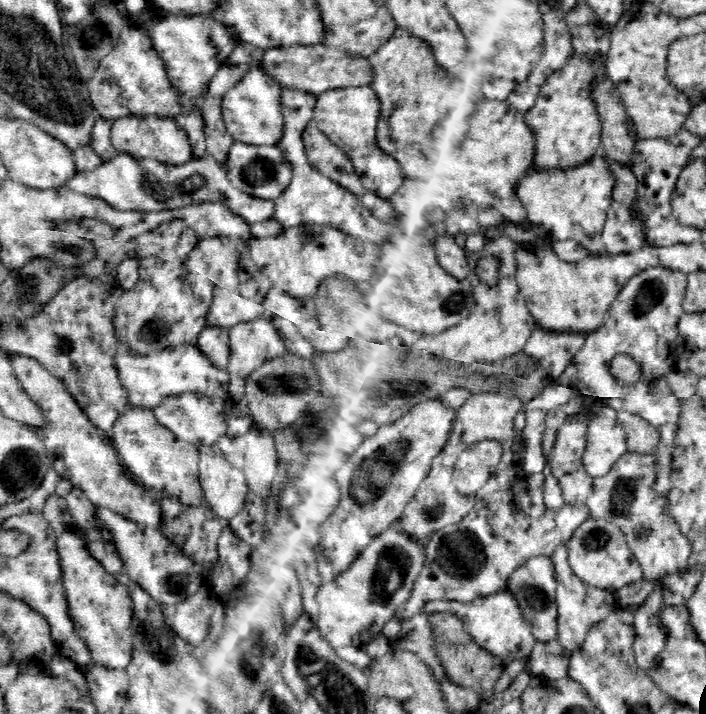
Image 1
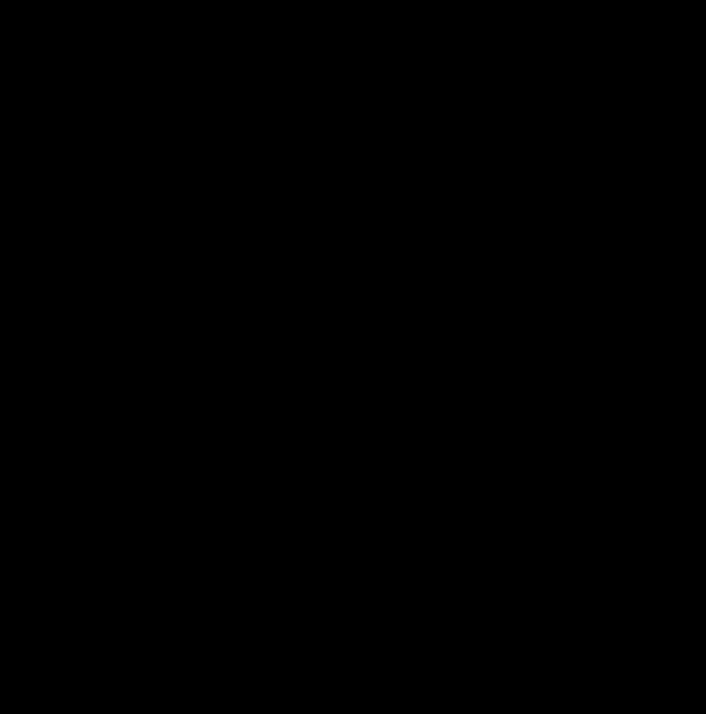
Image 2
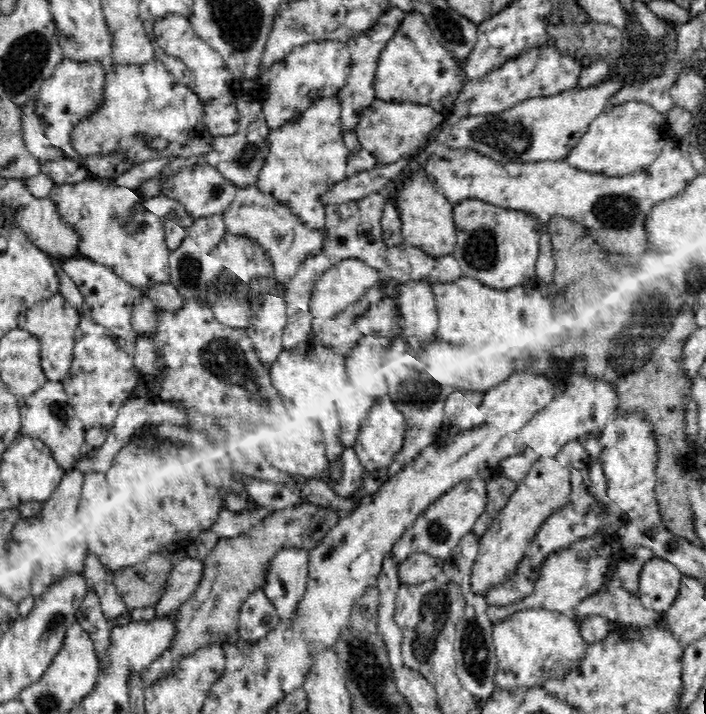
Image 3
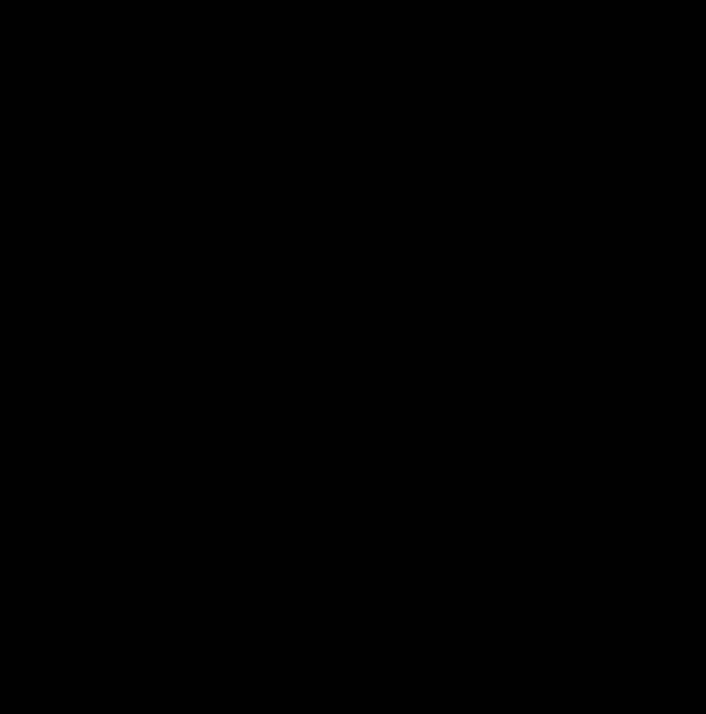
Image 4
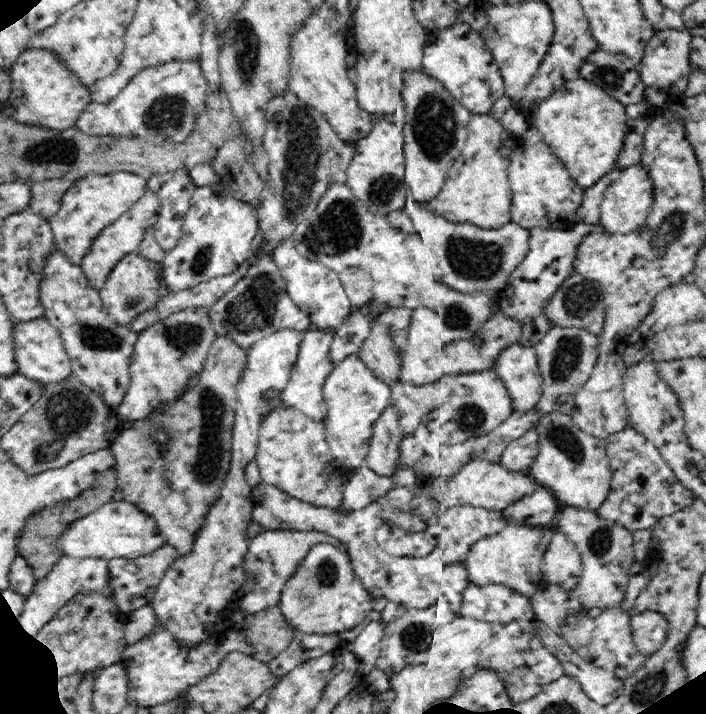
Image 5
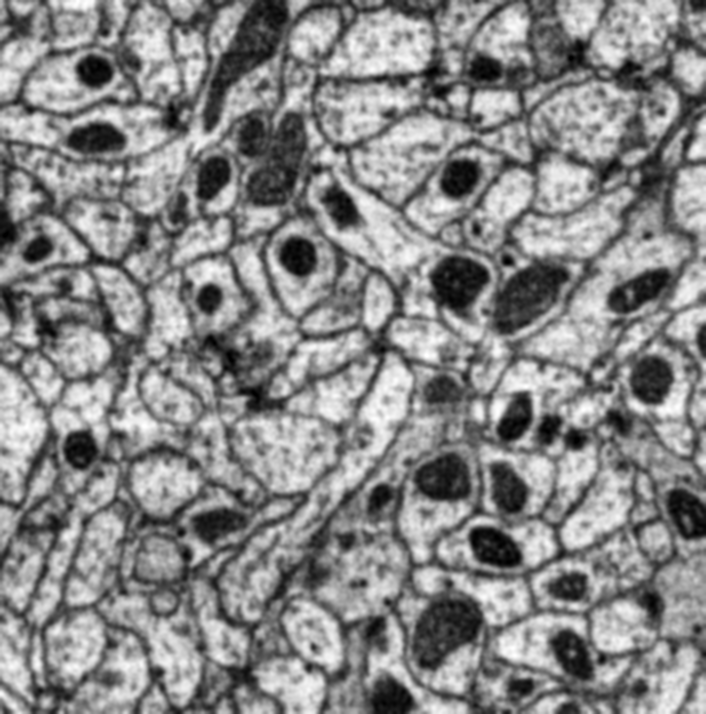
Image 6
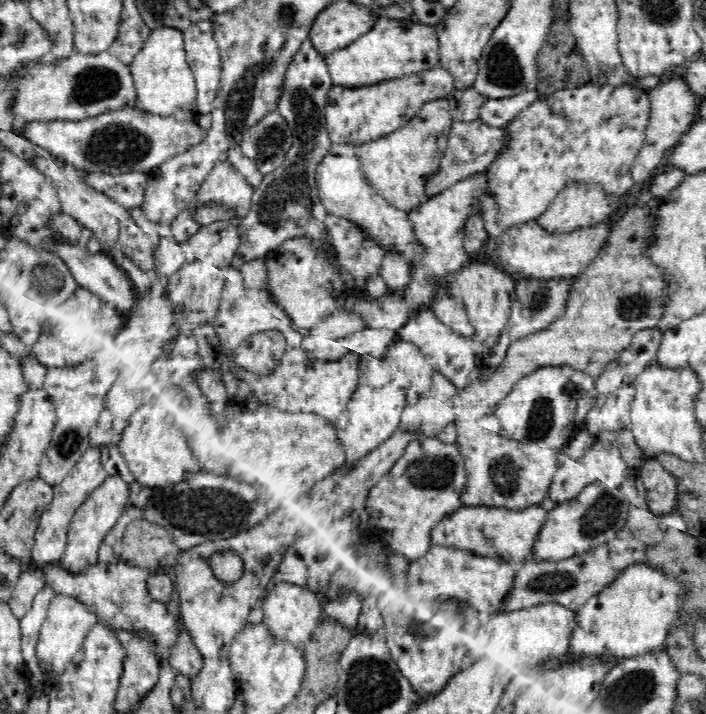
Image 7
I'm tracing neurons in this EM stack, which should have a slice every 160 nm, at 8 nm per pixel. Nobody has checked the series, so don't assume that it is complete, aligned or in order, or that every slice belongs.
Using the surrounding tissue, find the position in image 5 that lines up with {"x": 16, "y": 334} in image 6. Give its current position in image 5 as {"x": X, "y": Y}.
{"x": 539, "y": 599}

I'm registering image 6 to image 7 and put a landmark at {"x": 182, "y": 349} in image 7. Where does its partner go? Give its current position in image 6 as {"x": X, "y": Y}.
{"x": 184, "y": 350}

